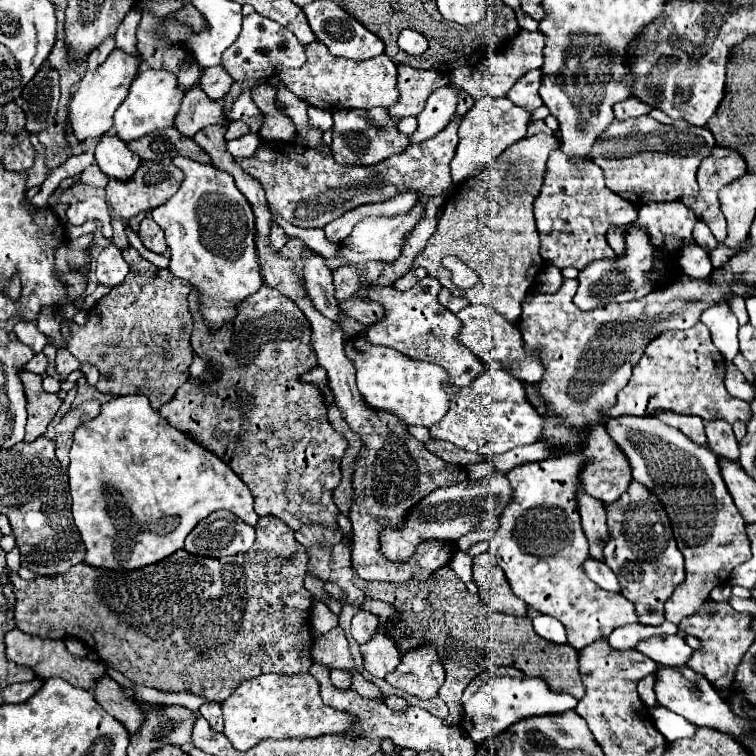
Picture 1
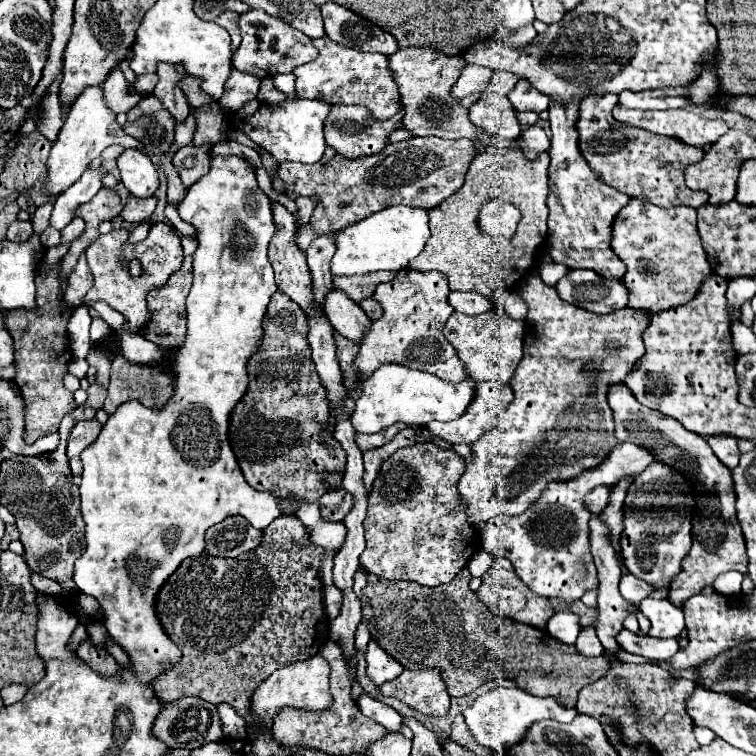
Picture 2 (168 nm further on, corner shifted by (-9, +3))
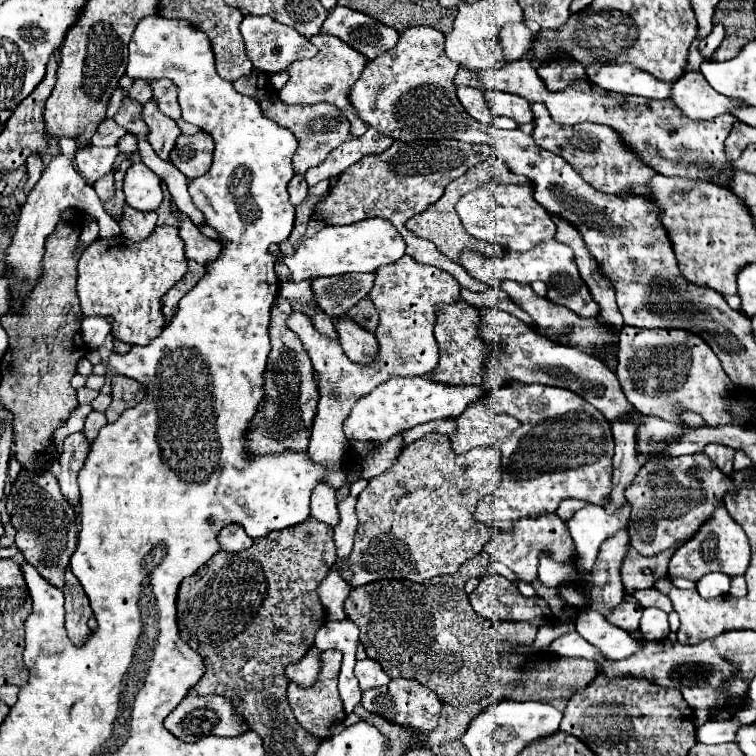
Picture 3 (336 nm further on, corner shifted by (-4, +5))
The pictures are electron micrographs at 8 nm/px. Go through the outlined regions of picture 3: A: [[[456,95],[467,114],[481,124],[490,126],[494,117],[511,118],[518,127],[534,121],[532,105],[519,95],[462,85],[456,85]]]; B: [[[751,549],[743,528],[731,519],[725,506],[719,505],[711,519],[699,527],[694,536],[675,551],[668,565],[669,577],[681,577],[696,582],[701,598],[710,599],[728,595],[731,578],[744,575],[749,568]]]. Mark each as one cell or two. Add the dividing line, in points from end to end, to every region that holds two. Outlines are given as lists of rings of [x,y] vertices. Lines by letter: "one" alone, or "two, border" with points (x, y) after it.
A: two, border (484, 90), (485, 101), (494, 116)
B: two, border (730, 578), (726, 574), (709, 572), (696, 582)

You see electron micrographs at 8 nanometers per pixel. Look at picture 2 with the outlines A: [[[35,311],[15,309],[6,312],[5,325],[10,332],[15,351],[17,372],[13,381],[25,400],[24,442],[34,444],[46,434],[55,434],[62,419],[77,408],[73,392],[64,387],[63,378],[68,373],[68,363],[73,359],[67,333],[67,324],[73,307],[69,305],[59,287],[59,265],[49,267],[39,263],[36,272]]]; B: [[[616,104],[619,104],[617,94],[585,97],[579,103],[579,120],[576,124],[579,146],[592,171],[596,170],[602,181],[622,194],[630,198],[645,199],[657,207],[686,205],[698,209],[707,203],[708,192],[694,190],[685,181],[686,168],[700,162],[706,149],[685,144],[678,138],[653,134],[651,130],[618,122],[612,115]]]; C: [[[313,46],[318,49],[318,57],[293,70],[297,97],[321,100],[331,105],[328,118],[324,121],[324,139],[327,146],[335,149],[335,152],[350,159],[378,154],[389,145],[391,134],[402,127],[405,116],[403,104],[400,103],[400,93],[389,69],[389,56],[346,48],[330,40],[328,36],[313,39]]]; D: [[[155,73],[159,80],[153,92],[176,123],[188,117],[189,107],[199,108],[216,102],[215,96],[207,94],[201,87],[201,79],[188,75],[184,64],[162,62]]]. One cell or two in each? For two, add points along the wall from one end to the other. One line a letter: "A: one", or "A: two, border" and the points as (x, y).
A: one
B: one
C: two, border (400, 103), (397, 111), (385, 119), (374, 118), (365, 105), (340, 103), (331, 106)
D: two, border (187, 75), (178, 84), (189, 106)

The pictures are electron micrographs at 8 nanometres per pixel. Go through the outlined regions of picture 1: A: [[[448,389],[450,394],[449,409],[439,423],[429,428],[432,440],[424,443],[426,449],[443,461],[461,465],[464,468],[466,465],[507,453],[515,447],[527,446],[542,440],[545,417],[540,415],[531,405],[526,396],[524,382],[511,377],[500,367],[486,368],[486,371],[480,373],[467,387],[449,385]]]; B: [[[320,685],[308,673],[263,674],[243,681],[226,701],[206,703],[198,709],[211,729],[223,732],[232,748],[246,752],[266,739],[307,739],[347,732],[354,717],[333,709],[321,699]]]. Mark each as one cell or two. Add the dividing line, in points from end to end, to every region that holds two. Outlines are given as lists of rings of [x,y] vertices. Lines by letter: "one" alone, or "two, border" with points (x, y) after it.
A: two, border (432, 440), (447, 440), (459, 448), (475, 452), (482, 459)
B: two, border (221, 703), (223, 717), (223, 731)

